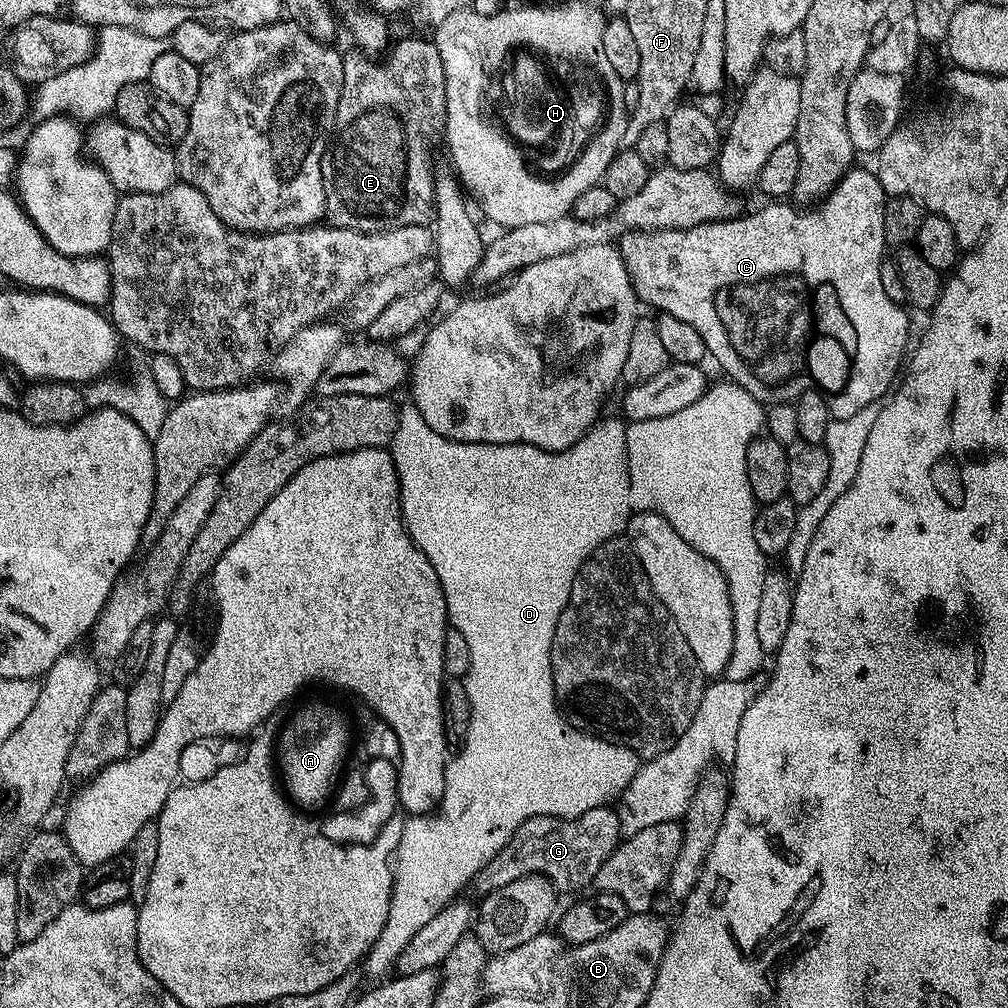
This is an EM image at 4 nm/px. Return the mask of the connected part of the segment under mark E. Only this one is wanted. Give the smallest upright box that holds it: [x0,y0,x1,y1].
[322,36,446,232]

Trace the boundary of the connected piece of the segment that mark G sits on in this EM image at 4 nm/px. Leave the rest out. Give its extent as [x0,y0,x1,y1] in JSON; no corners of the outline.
[474,806,622,894]

